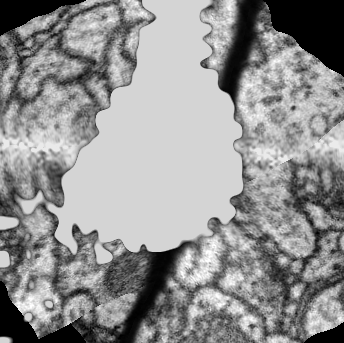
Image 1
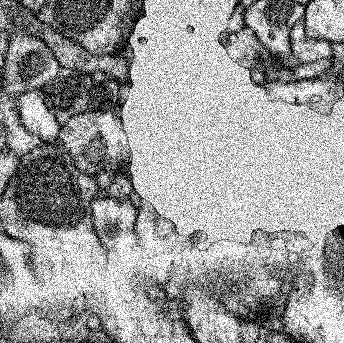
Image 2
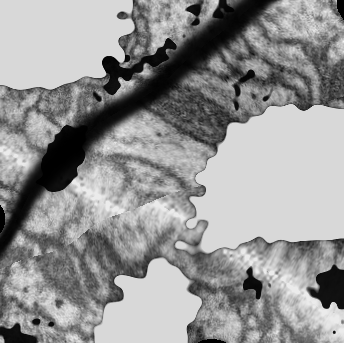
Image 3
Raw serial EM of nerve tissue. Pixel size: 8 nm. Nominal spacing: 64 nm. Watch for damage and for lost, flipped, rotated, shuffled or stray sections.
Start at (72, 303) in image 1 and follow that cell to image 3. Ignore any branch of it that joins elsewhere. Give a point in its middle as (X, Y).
(216, 318)

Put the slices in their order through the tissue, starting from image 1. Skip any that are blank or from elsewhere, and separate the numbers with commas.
1, 3, 2

